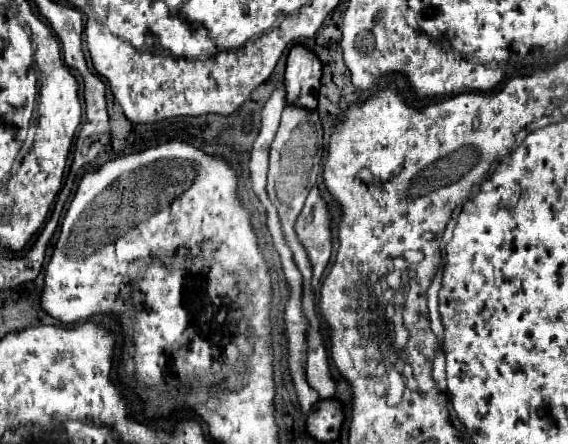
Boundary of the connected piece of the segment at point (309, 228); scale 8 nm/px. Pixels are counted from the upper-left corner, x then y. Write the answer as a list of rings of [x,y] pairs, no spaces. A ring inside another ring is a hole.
[[[311,188],[305,206],[295,222],[295,232],[301,246],[307,252],[313,280],[311,290],[317,290],[323,270],[331,258],[331,220],[327,212],[327,204],[319,194],[319,188]]]

